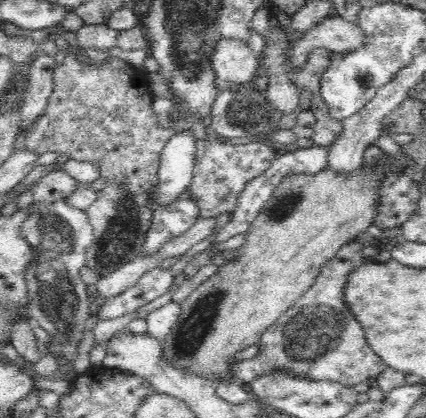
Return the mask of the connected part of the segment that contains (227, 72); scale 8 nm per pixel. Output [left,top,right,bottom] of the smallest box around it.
[211,38,260,84]

